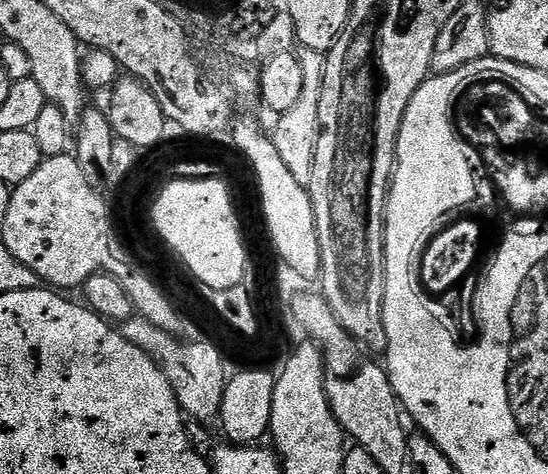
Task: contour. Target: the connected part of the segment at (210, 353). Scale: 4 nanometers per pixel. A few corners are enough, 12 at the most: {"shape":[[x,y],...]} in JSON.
{"shape":[[147,318],[121,323],[162,369],[183,415],[219,413],[222,354]]}

